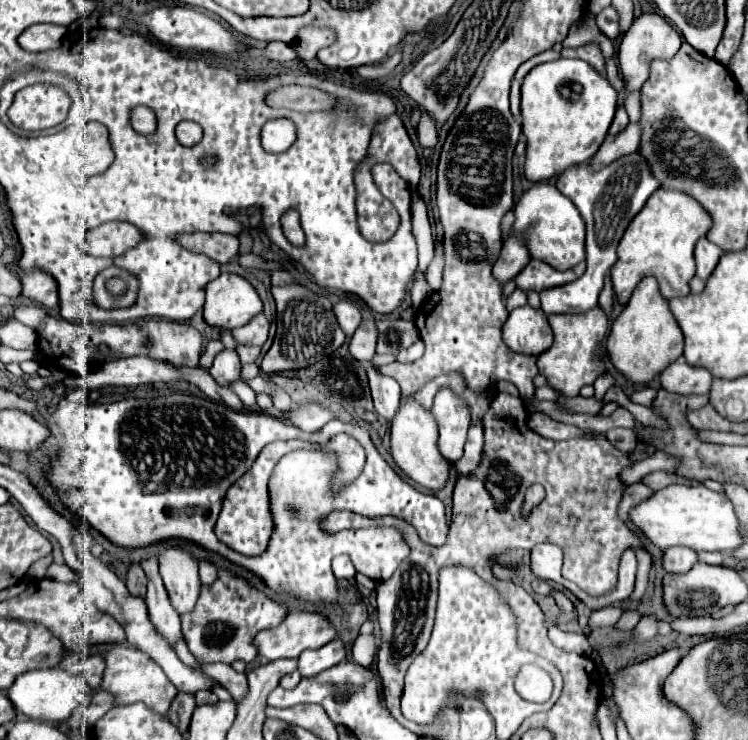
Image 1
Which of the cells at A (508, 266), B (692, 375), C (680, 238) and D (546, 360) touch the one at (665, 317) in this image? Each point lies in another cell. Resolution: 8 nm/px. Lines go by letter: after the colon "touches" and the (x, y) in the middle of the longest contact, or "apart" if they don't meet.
A: apart
B: touches (669, 363)
C: touches (638, 283)
D: touches (607, 333)

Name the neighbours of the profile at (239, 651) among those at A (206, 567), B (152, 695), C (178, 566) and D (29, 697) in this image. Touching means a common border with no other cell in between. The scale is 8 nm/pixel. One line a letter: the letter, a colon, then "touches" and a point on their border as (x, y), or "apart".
A: touches (213, 581)
B: apart
C: touches (195, 603)
D: apart

